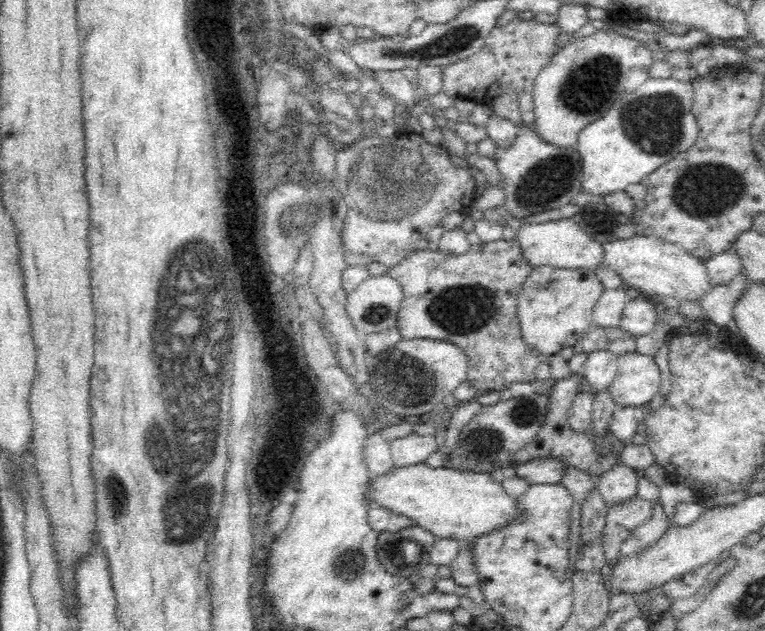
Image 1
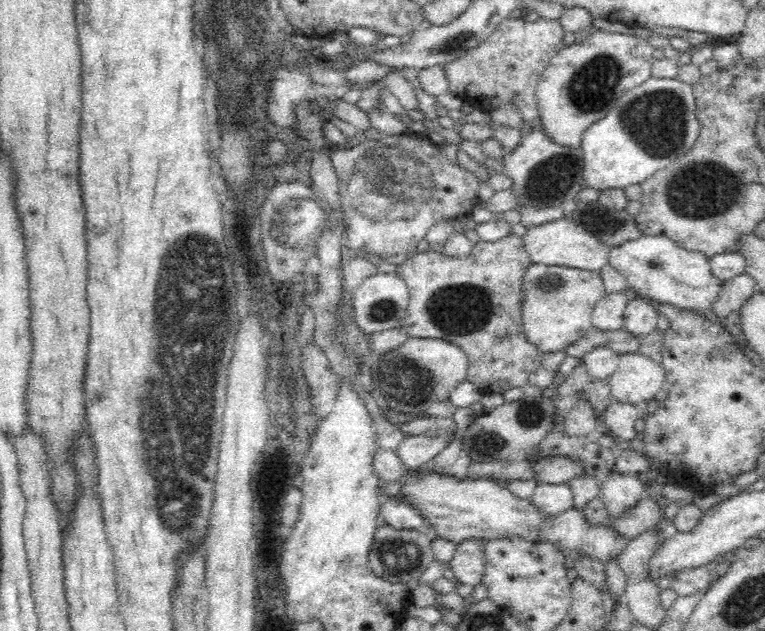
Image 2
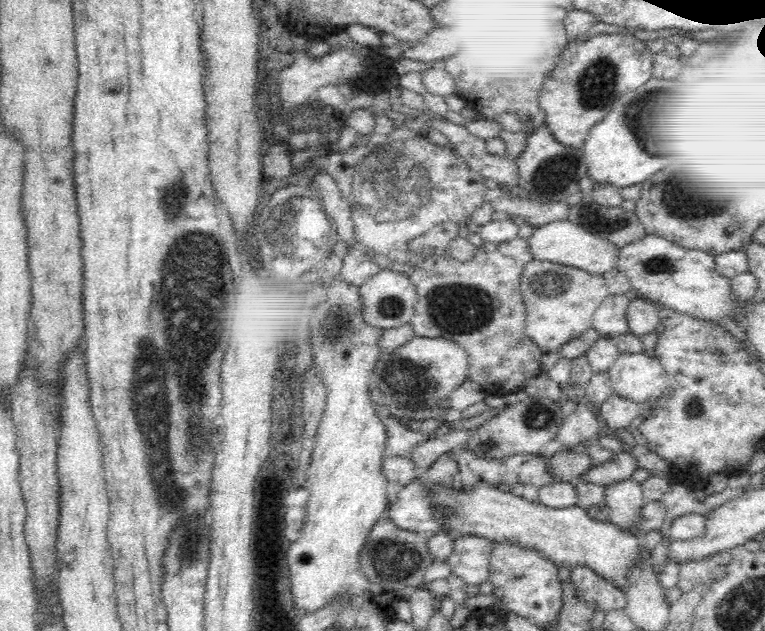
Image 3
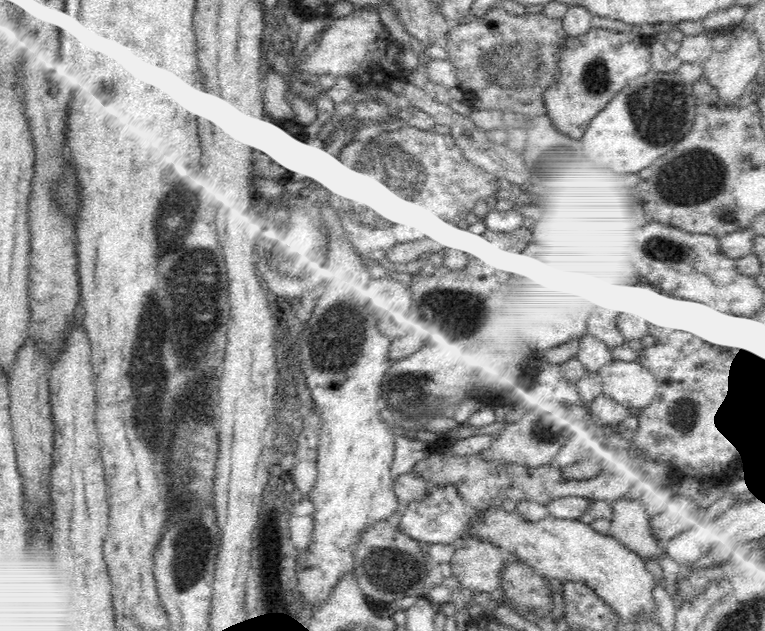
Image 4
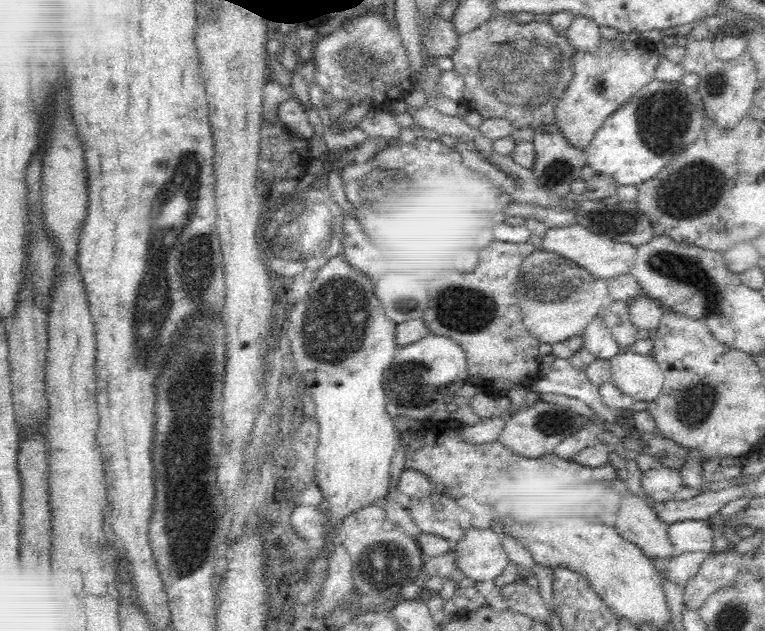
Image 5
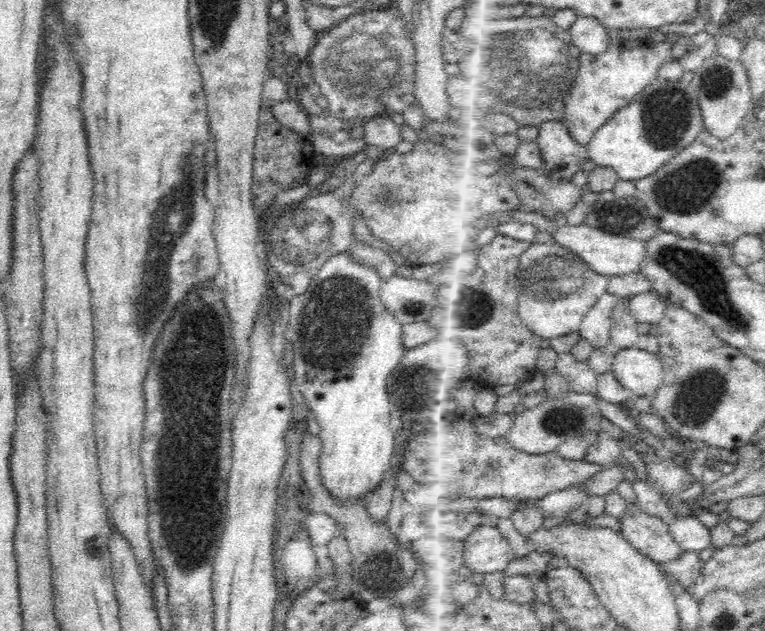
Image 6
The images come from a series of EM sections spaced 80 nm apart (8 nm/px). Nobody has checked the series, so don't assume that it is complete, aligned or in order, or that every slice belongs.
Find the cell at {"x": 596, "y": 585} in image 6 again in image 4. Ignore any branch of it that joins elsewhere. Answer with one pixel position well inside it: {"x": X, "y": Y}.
{"x": 566, "y": 550}

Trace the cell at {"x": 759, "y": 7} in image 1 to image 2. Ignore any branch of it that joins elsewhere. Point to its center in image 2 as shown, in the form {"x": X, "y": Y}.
{"x": 763, "y": 34}

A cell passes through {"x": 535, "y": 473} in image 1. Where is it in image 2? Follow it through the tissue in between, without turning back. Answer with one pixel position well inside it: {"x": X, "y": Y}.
{"x": 558, "y": 470}

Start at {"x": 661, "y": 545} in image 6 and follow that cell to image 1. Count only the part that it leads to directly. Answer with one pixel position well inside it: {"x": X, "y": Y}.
{"x": 619, "y": 486}

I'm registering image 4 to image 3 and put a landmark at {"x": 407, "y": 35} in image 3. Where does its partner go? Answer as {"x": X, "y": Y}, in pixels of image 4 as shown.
{"x": 405, "y": 23}

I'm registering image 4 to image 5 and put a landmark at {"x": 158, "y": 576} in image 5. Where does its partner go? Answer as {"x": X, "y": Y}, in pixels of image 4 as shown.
{"x": 159, "y": 590}

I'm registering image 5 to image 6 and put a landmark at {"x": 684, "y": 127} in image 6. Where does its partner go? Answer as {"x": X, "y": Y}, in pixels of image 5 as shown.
{"x": 684, "y": 131}

